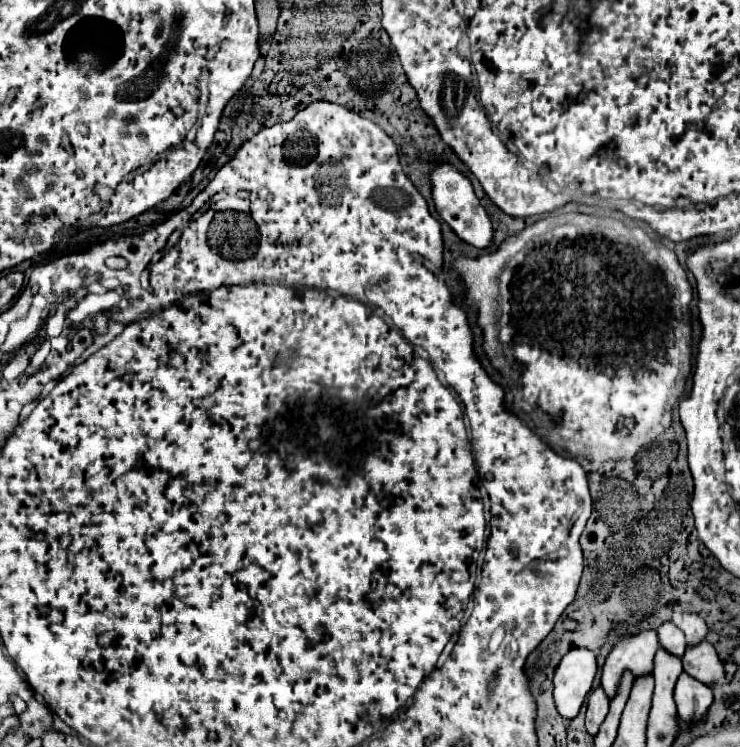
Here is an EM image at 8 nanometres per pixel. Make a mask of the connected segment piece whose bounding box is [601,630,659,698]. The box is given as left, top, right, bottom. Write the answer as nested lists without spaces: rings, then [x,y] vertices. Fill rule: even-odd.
[[[647,630],[635,638],[625,638],[617,642],[617,646],[611,650],[603,666],[601,686],[607,698],[617,696],[621,674],[631,672],[633,678],[641,678],[643,674],[645,676],[653,674],[653,658],[655,658],[657,648],[659,648],[657,632],[653,630]]]

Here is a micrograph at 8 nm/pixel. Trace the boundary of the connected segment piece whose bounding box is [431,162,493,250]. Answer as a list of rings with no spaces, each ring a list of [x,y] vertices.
[[[443,162],[443,164],[437,164],[433,168],[433,174],[431,174],[431,184],[433,184],[433,200],[435,200],[435,208],[439,212],[439,216],[455,230],[455,234],[475,246],[475,248],[489,248],[491,242],[493,242],[493,224],[487,216],[487,212],[483,210],[483,206],[479,204],[475,192],[473,192],[473,186],[471,182],[459,172],[455,170],[451,164]]]

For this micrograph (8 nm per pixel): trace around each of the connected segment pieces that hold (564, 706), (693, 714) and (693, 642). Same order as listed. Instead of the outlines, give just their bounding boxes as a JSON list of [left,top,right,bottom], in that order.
[[555,648,597,720],[675,672,713,728],[679,614,709,646]]

